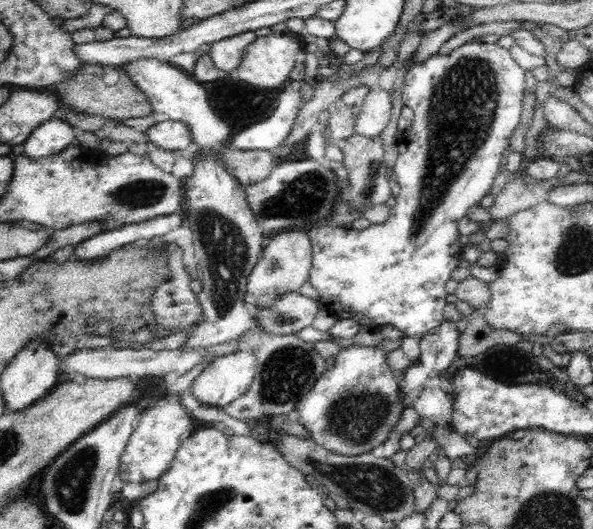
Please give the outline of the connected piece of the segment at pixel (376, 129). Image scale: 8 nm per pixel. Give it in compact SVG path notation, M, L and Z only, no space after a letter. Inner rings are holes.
M373 88L363 100L355 124L355 134L365 138L378 138L389 124L392 109L388 90Z

